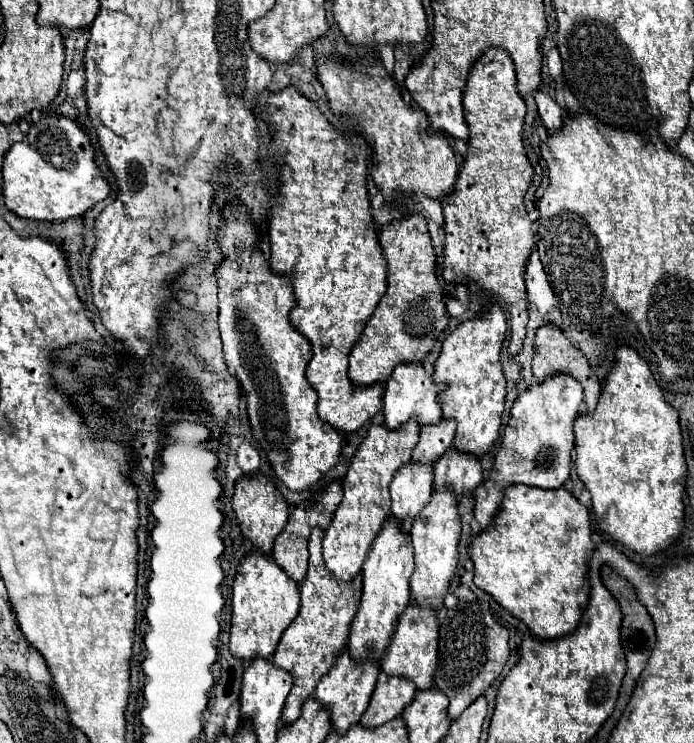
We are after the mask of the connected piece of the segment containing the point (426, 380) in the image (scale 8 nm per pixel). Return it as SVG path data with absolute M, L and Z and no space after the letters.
M407 363L407 365L397 365L385 383L385 395L383 395L383 415L385 415L385 425L389 429L401 427L409 417L417 417L421 425L427 423L437 423L443 413L439 405L439 393L443 391L445 385L437 385L431 375L423 369L421 363Z

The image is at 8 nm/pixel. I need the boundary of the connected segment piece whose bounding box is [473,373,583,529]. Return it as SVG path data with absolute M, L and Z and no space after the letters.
M557 373L547 377L543 383L531 385L519 393L517 401L511 407L509 423L503 431L501 445L495 453L493 469L475 491L475 519L483 529L491 525L499 501L503 499L505 487L513 483L557 489L561 487L571 473L571 451L573 451L573 421L579 413L583 401L583 387L579 381L569 377L569 373Z

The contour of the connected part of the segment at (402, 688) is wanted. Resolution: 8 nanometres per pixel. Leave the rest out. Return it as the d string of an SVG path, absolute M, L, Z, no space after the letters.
M381 671L369 707L361 717L361 725L379 727L401 715L405 705L413 701L415 691L417 687L411 685L411 681L405 681L405 677L393 677Z

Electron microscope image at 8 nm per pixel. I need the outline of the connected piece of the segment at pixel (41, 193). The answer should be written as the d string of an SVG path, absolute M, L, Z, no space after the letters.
M43 115L23 141L13 143L3 159L5 205L19 217L35 221L67 221L103 201L111 185L95 163L95 149L77 119Z

